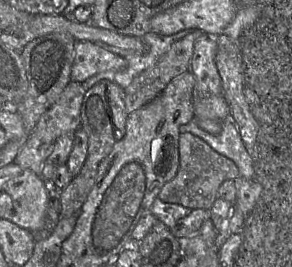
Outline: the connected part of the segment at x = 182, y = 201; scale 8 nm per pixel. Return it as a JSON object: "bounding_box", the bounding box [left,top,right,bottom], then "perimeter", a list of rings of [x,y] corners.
{"bounding_box":[158,133,240,210],"perimeter":[[[191,133],[179,135],[179,168],[173,179],[161,188],[158,198],[164,203],[179,204],[183,207],[209,210],[218,198],[220,185],[226,180],[240,177],[235,163],[229,158],[217,153],[207,143]]]}

